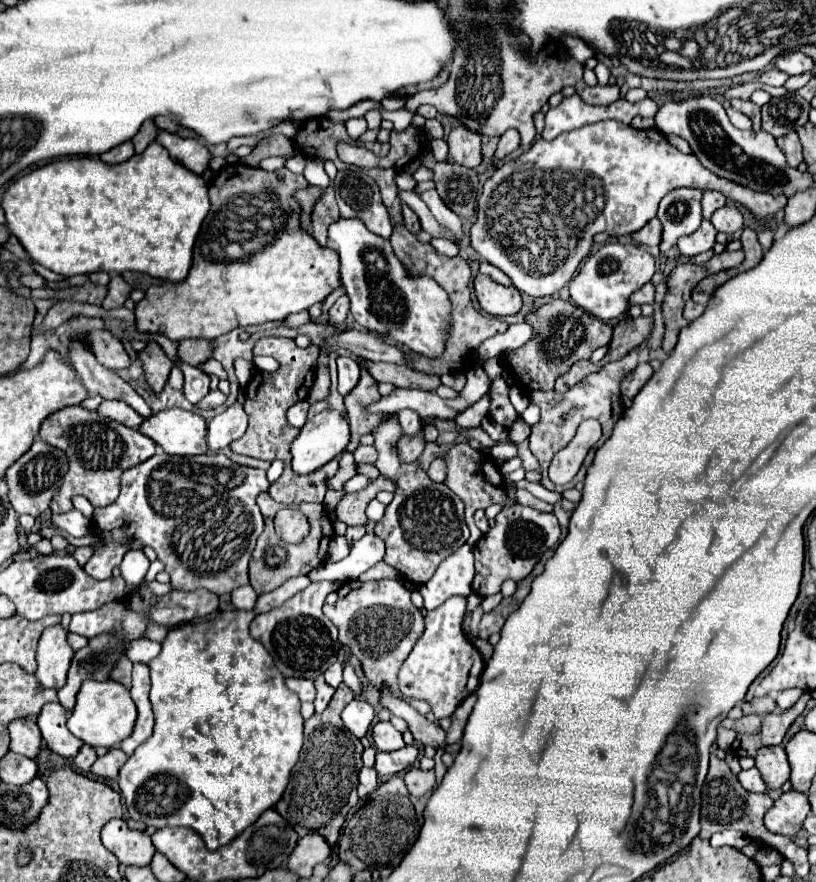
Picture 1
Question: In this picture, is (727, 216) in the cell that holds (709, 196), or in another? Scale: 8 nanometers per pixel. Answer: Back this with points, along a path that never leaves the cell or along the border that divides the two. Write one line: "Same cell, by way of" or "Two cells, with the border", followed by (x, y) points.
Two cells, with the border (710, 220), (712, 218), (712, 215), (718, 209), (725, 207), (728, 203)

